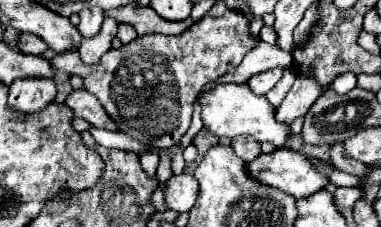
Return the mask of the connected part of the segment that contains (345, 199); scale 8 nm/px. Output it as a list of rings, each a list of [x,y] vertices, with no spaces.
[[[338,187],[334,193],[334,205],[344,211],[344,209],[352,209],[354,203],[362,197],[362,191],[358,187]]]

